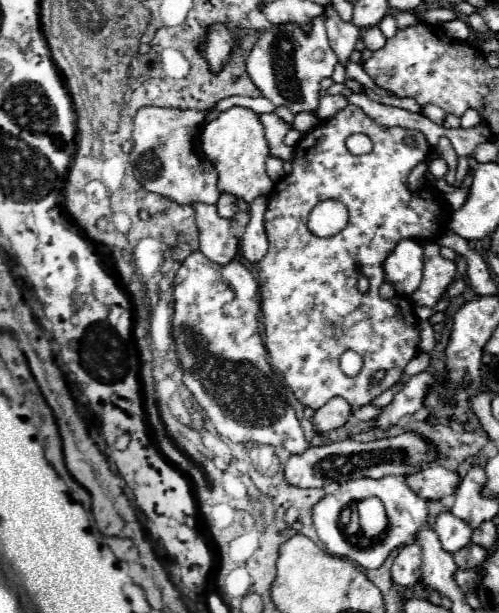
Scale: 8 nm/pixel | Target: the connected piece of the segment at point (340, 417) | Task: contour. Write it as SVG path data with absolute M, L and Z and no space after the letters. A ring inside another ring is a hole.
M332 398L322 408L314 412L314 426L318 432L330 432L346 424L348 416L352 414L350 404L344 398Z

